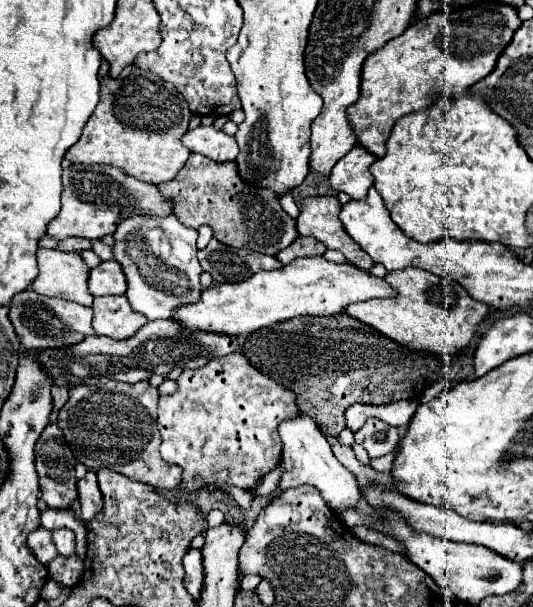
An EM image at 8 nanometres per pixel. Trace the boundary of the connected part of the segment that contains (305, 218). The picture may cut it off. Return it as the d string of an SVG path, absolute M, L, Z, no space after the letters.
M309 196L301 202L297 230L301 236L313 236L327 248L343 252L353 266L369 270L375 262L347 236L339 220L339 210L341 204L335 196Z

